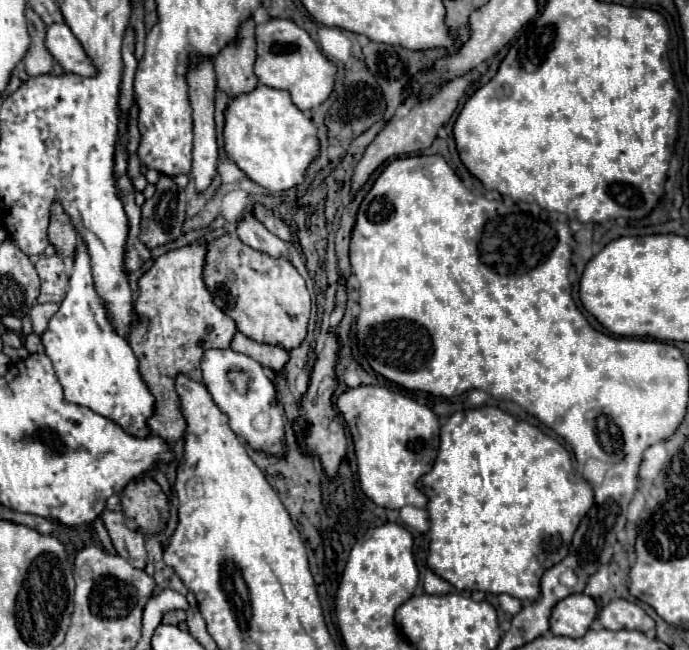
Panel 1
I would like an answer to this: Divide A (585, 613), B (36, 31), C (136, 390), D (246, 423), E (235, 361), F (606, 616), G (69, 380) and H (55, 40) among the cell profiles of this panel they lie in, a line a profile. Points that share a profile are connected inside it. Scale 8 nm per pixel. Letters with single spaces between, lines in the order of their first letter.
A
B
C G
D E
F
H

